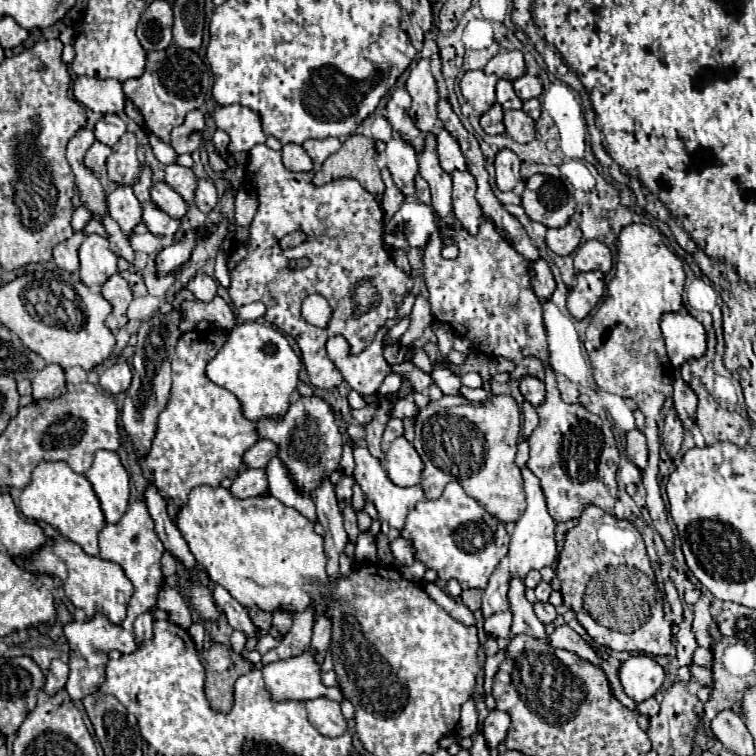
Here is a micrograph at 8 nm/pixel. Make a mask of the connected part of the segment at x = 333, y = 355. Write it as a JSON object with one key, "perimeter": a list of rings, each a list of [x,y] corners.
{"perimeter":[[[409,293],[404,298],[401,307],[398,309],[398,316],[394,319],[388,320],[385,325],[378,330],[374,342],[372,342],[368,348],[364,348],[360,354],[352,354],[352,352],[350,352],[350,344],[348,344],[348,340],[343,336],[336,335],[327,340],[326,351],[328,356],[330,356],[330,360],[336,364],[336,368],[340,370],[340,374],[344,376],[344,380],[350,384],[350,388],[354,388],[356,392],[360,392],[362,396],[372,396],[372,394],[376,394],[376,390],[380,388],[382,380],[384,380],[386,374],[392,370],[390,364],[388,364],[388,362],[384,360],[384,356],[382,356],[382,350],[384,350],[382,338],[384,338],[386,330],[390,330],[390,328],[396,325],[402,318],[404,318],[404,316],[410,314],[415,299],[416,297]]]}

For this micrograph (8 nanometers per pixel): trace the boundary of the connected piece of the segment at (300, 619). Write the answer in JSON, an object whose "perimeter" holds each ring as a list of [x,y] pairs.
{"perimeter":[[[312,608],[296,614],[292,630],[282,638],[278,648],[274,648],[262,656],[262,664],[286,660],[286,658],[292,658],[292,656],[308,650],[310,638],[312,638],[312,626],[314,626],[314,610]]]}

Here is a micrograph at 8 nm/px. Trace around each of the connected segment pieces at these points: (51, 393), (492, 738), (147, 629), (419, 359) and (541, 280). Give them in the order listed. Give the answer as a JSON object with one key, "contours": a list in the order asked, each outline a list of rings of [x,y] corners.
{"contours":[[[[48,364],[44,370],[36,372],[32,378],[32,396],[34,400],[50,400],[50,398],[58,398],[60,394],[64,394],[66,384],[64,384],[64,370],[58,364]]],[[[496,708],[490,710],[490,714],[484,722],[484,736],[486,736],[490,748],[498,746],[506,738],[508,726],[510,726],[510,714],[508,712],[502,712]]],[[[148,610],[144,614],[140,614],[134,622],[134,634],[136,634],[136,642],[142,644],[144,640],[152,638],[152,622],[154,622],[154,610]]],[[[412,347],[412,362],[425,373],[432,372],[432,363],[423,349]]],[[[538,260],[530,266],[530,276],[532,276],[532,286],[536,296],[540,298],[540,302],[548,302],[550,296],[556,290],[556,282],[552,276],[550,266],[546,264],[546,260]]]]}

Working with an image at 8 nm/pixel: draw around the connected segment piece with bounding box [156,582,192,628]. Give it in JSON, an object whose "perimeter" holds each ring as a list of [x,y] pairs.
{"perimeter":[[[162,582],[162,586],[160,586],[156,606],[160,610],[166,610],[172,616],[170,622],[174,622],[174,624],[178,624],[182,628],[190,628],[192,626],[192,614],[190,614],[188,602],[182,598],[182,594],[176,588],[168,586],[166,582]]]}

